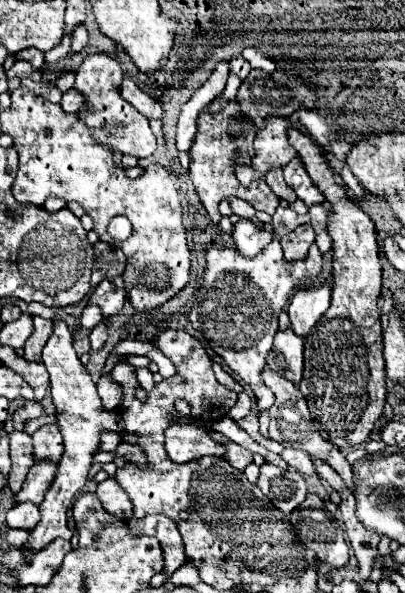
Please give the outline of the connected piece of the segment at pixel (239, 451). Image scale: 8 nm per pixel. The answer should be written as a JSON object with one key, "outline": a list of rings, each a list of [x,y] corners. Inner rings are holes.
{"outline":[[[211,432],[211,436],[213,436],[213,440],[215,442],[219,442],[219,444],[223,444],[225,446],[225,460],[229,460],[229,464],[233,464],[233,468],[237,468],[237,470],[245,470],[251,462],[253,462],[253,454],[247,450],[247,448],[243,448],[243,446],[239,446],[239,444],[235,444],[235,442],[231,442],[229,438],[225,438],[223,434],[219,434],[219,432]]]}

